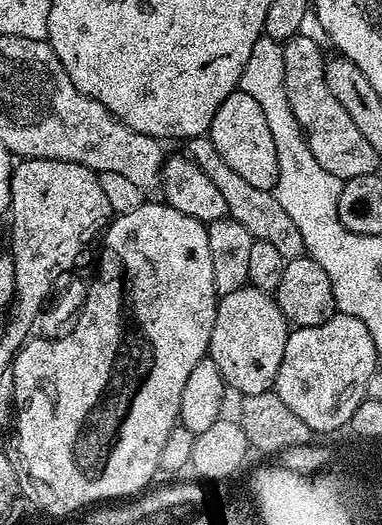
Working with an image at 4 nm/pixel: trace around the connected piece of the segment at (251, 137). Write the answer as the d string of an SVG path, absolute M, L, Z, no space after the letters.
M238 90L229 94L225 102L213 114L213 122L209 133L213 146L245 182L250 182L266 192L272 191L275 179L279 173L277 166L277 150L273 146L273 134L269 134L269 122L265 122L265 113L262 112L257 98L249 98L249 94Z

